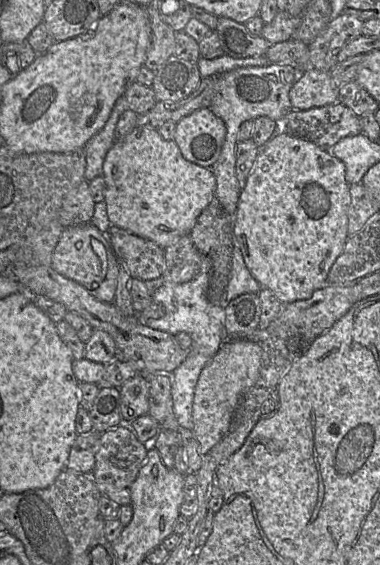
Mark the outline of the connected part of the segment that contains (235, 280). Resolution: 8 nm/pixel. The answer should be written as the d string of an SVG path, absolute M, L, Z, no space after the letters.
M234 245L232 250L230 276L225 289L225 303L228 303L242 294L257 294L260 288L260 284L247 269L240 248Z

